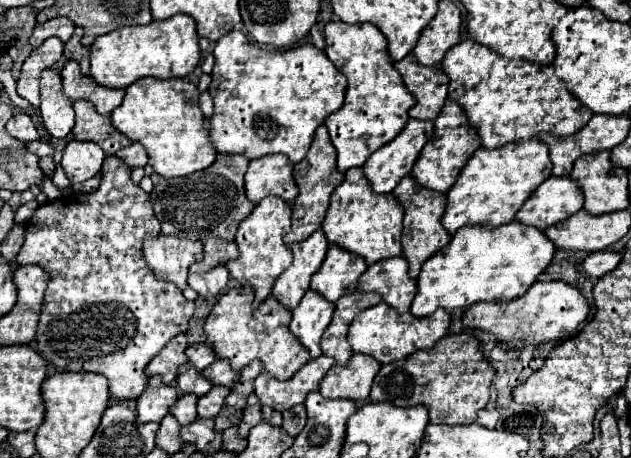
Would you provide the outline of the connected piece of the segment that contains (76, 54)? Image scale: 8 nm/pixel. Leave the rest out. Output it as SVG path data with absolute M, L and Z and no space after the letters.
M76 28L76 30L74 30L74 36L64 44L64 56L66 56L68 60L80 62L84 56L88 56L88 48L84 48L84 46L80 44L80 38L82 38L82 30Z

